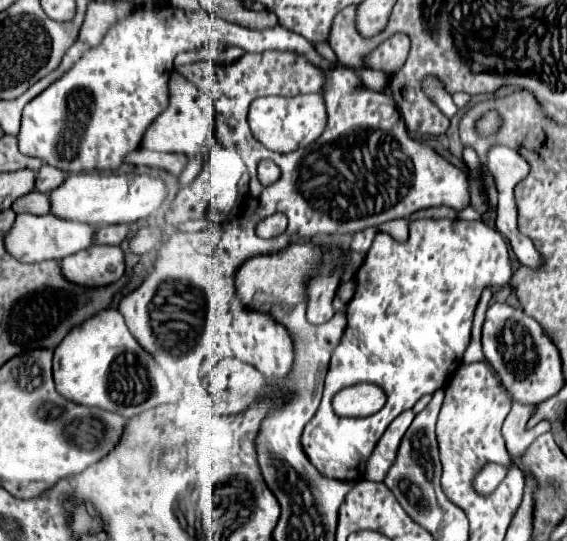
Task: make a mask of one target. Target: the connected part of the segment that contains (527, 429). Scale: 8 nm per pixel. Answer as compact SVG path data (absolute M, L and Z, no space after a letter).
M513 402L511 412L503 422L503 438L511 458L521 458L537 436L551 430L549 420L541 420L539 424L529 426L531 416L533 416L533 406Z

